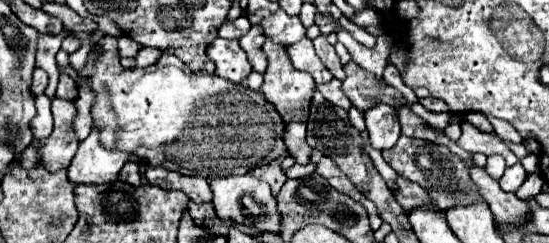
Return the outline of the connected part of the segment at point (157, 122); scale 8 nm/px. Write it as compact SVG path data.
M104 36L98 46L104 50L102 58L96 60L92 52L80 76L90 76L92 88L98 94L98 100L92 108L92 118L94 126L104 130L104 146L130 152L134 158L148 164L162 162L170 170L202 178L248 174L258 164L270 164L288 152L282 138L286 124L282 116L276 114L276 108L262 96L262 92L248 90L246 86L228 82L220 76L198 76L168 50L164 50L158 62L148 68L124 70L116 52L116 38Z

